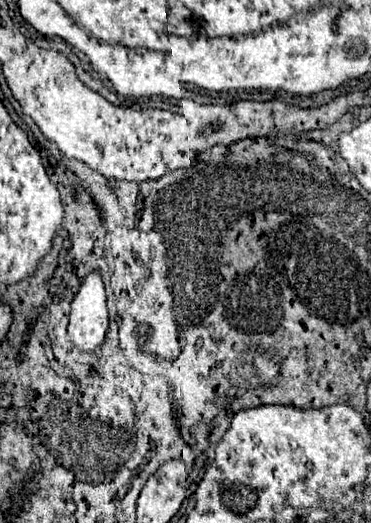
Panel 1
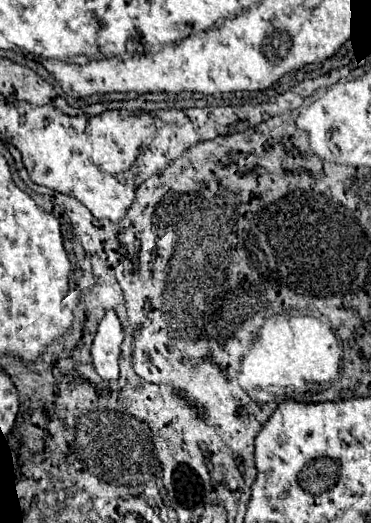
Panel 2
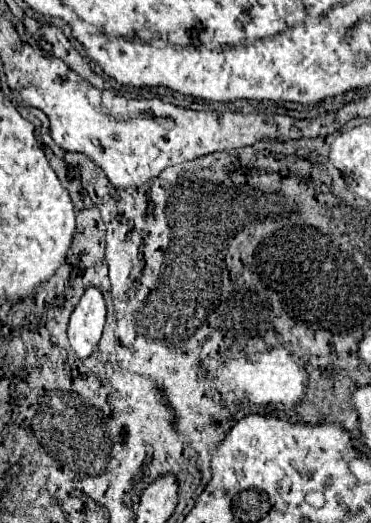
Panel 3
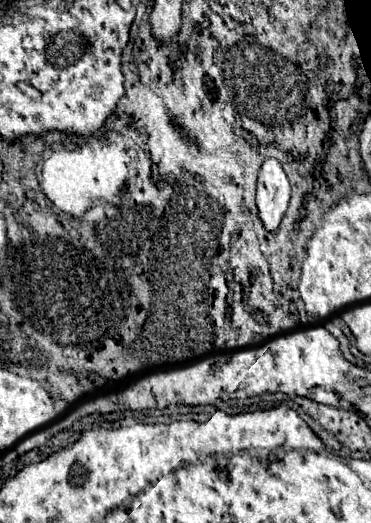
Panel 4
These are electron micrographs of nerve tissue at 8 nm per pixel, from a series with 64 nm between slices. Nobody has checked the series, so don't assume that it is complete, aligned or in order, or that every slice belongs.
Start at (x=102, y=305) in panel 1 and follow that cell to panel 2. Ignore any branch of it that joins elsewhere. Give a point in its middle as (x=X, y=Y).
(x=105, y=352)

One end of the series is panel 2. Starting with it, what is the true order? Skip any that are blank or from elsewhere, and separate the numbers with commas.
2, 4, 3, 1

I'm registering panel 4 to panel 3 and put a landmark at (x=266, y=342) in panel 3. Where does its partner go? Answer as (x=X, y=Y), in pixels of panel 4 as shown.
(x=91, y=214)

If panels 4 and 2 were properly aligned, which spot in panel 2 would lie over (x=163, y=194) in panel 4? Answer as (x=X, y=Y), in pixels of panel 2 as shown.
(x=216, y=335)

